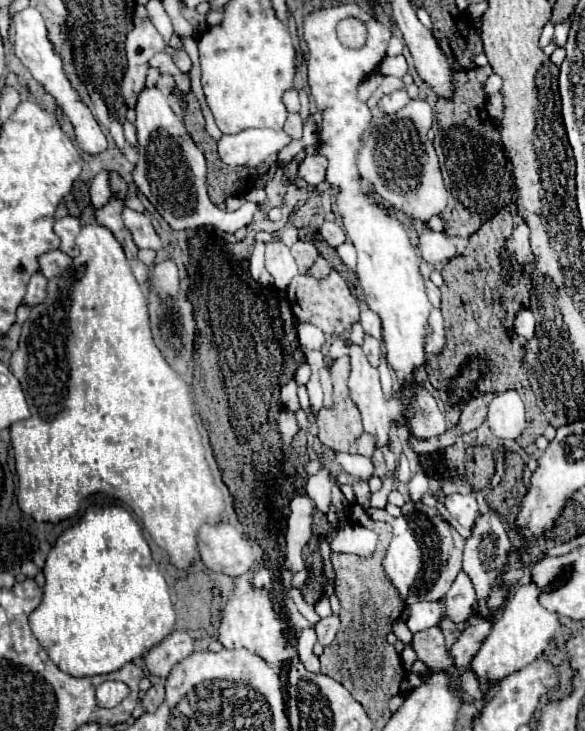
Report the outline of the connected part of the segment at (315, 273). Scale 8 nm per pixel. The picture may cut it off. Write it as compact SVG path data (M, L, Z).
M318 256L318 260L308 268L308 274L312 278L326 278L330 274L330 270L332 270L332 266L328 264L328 260L324 260L322 256Z

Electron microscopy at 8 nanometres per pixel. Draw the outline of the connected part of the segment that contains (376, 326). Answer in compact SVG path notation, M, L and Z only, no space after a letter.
M362 306L360 324L364 328L364 334L370 334L372 338L382 340L382 322L378 320L378 316L374 316L374 312L370 312L368 306Z

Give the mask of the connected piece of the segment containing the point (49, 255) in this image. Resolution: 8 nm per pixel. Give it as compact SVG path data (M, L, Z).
M50 250L50 252L44 252L42 256L38 256L38 264L40 264L40 272L46 278L54 278L72 264L72 258L60 250Z

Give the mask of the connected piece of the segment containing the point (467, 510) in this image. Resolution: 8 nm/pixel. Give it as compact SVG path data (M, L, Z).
M446 494L444 496L444 506L456 518L464 528L472 528L474 520L478 516L478 504L474 496L462 496L462 494Z

